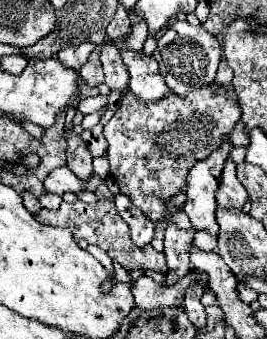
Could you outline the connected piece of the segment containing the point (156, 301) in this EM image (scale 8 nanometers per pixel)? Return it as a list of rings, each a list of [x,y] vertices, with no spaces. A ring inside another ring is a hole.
[[[191,269],[181,281],[177,281],[175,285],[159,285],[159,283],[153,283],[151,277],[143,275],[139,277],[131,291],[135,295],[135,307],[141,307],[141,309],[157,309],[157,307],[165,307],[165,305],[171,305],[171,307],[181,307],[183,303],[183,295],[185,295],[185,289],[197,281],[199,285],[207,285],[207,279],[205,279],[205,273],[197,271],[197,269]]]

